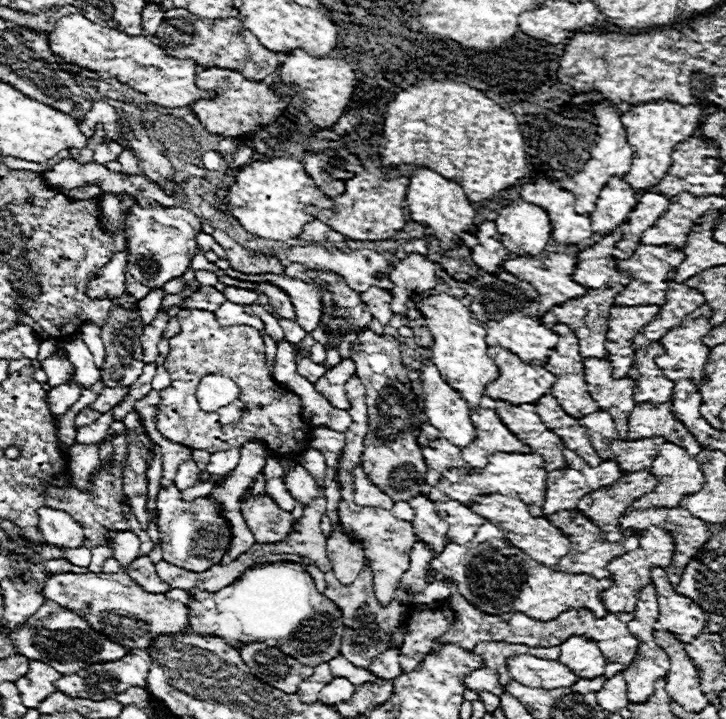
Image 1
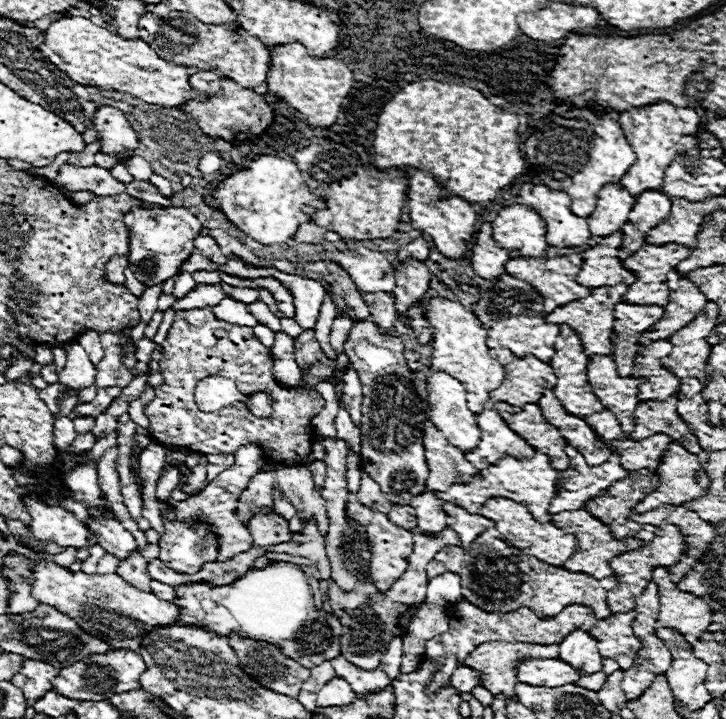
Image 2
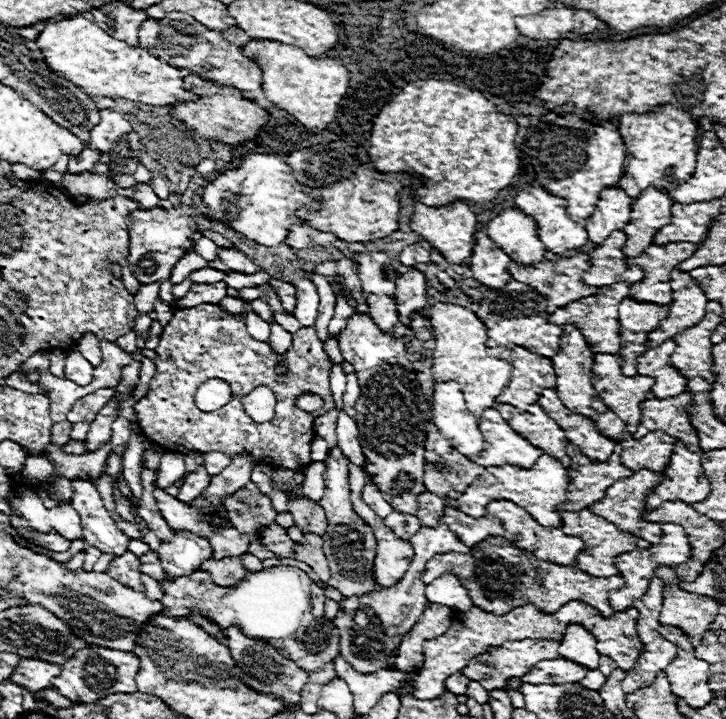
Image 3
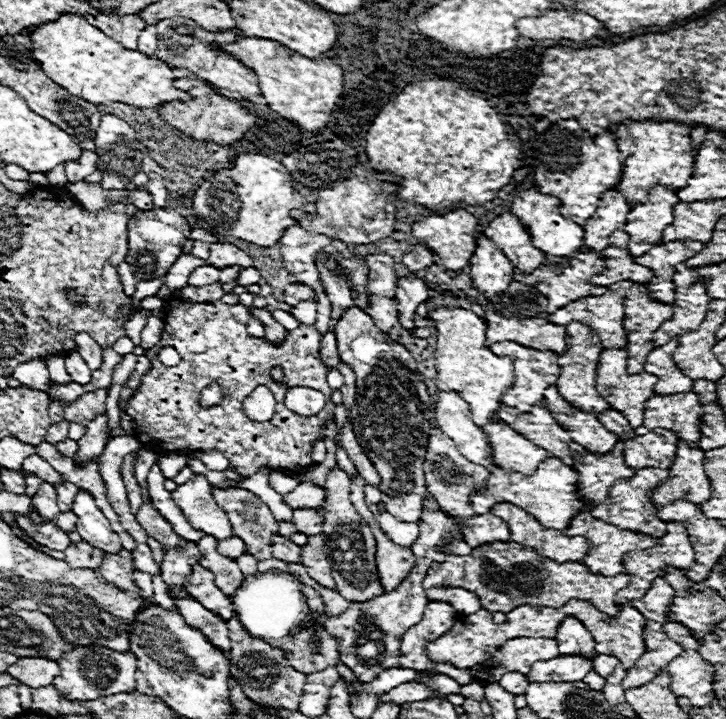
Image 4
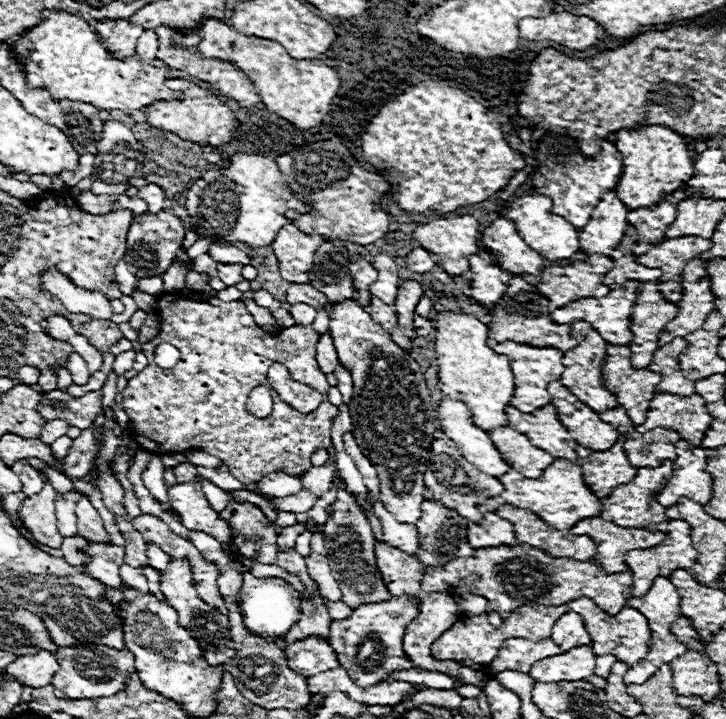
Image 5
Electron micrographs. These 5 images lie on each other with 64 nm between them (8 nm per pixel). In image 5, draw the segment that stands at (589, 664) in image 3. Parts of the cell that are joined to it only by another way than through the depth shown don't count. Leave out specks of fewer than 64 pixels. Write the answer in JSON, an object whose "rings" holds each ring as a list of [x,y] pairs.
{"rings":[[[576,612],[562,614],[556,620],[550,638],[556,640],[556,644],[560,644],[562,652],[568,652],[568,648],[578,648],[578,646],[584,646],[584,644],[592,646],[592,638],[586,632],[580,614],[576,614]]]}

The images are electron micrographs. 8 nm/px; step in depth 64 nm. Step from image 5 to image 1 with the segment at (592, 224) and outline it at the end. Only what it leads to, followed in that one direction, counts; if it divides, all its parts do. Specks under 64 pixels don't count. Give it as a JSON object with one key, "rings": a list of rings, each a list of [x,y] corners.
{"rings":[[[624,178],[610,180],[596,200],[596,210],[590,214],[592,232],[612,232],[620,226],[628,212],[636,206],[636,192]]]}

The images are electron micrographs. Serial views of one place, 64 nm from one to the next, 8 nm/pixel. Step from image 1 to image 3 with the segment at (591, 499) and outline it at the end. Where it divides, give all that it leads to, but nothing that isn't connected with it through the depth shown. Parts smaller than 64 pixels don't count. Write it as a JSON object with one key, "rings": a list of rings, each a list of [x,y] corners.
{"rings":[[[638,470],[634,472],[630,478],[622,478],[616,484],[612,484],[612,488],[608,488],[604,500],[592,504],[590,512],[616,524],[620,530],[632,534],[632,536],[640,536],[644,540],[648,540],[650,544],[654,544],[656,540],[660,540],[662,536],[662,528],[660,524],[652,524],[652,522],[644,522],[644,506],[646,506],[646,496],[654,492],[654,488],[664,480],[662,472],[650,472],[650,470]]]}

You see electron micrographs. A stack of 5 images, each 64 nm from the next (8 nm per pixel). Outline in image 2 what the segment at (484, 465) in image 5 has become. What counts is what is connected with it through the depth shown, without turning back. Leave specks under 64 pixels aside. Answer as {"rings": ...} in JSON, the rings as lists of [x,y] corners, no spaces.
{"rings":[[[428,370],[426,390],[428,390],[428,408],[430,408],[428,416],[430,416],[430,422],[444,434],[444,438],[452,446],[460,448],[462,452],[474,450],[480,442],[480,430],[478,430],[478,424],[474,420],[474,414],[466,406],[466,392],[460,386],[460,382],[454,380],[452,376],[444,374],[444,372]]]}

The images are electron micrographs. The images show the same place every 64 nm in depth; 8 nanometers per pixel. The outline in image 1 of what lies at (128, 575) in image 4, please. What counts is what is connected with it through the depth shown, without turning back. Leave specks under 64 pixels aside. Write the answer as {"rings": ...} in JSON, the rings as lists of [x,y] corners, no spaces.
{"rings":[[[148,556],[136,558],[132,562],[132,566],[128,566],[128,574],[132,576],[132,580],[136,580],[136,584],[142,584],[142,588],[146,588],[148,592],[168,592],[168,584],[156,574],[156,566],[152,564],[152,560]]]}

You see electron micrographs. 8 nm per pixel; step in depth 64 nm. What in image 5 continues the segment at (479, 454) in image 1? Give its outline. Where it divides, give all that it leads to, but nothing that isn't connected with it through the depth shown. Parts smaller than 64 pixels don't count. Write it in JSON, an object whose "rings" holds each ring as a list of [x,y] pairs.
{"rings":[[[510,426],[488,430],[488,436],[492,436],[492,442],[496,444],[496,448],[504,452],[504,458],[522,476],[528,476],[528,478],[540,476],[542,470],[554,460],[554,456],[532,446],[532,442],[524,434],[512,430]]]}

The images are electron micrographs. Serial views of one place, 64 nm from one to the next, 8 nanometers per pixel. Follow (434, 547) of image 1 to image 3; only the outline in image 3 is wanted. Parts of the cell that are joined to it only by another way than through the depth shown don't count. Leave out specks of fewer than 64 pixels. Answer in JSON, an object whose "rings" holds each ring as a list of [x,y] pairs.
{"rings":[[[428,491],[420,494],[417,497],[418,502],[418,520],[420,520],[420,526],[438,526],[440,520],[444,518],[444,500],[439,498],[436,494],[432,494]]]}

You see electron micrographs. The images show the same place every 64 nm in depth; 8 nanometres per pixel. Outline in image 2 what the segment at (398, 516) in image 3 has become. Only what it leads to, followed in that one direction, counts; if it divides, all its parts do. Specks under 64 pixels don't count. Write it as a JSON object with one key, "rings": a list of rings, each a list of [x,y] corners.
{"rings":[[[394,504],[388,516],[390,516],[390,520],[392,520],[394,524],[404,526],[404,528],[408,528],[408,530],[412,532],[416,531],[417,522],[412,506],[400,506],[400,504]]]}

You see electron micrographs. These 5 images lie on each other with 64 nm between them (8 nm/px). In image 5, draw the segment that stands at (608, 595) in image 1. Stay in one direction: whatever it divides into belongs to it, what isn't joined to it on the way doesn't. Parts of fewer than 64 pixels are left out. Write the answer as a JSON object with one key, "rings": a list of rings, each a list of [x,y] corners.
{"rings":[[[670,520],[668,528],[670,530],[668,530],[668,538],[664,540],[664,544],[658,544],[656,548],[646,548],[646,550],[632,550],[624,556],[624,562],[634,576],[632,596],[644,596],[650,590],[650,584],[654,582],[656,576],[670,576],[670,572],[678,568],[688,570],[696,562],[696,550],[690,540],[690,524],[684,520]]]}

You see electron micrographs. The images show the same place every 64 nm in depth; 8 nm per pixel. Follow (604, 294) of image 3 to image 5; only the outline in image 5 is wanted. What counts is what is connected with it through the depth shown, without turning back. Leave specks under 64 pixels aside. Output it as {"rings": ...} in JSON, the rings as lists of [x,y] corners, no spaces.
{"rings":[[[614,288],[610,290],[604,298],[580,298],[576,302],[570,302],[558,310],[554,310],[550,316],[556,320],[556,324],[570,324],[574,320],[586,320],[590,322],[598,334],[608,342],[608,344],[630,344],[632,342],[632,332],[630,332],[630,310],[632,304],[636,302],[636,294],[626,288]]]}

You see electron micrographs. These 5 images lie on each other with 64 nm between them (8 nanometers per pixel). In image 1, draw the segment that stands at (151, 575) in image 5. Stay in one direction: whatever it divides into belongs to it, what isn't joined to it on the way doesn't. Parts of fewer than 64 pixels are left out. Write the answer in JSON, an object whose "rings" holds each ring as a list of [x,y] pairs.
{"rings":[[[260,564],[248,568],[234,584],[218,592],[190,592],[194,594],[194,602],[188,604],[192,612],[190,624],[192,630],[202,636],[220,636],[234,648],[240,648],[240,644],[264,642],[276,646],[304,666],[316,666],[340,654],[344,638],[342,612],[332,600],[316,590],[312,576],[300,564]]]}

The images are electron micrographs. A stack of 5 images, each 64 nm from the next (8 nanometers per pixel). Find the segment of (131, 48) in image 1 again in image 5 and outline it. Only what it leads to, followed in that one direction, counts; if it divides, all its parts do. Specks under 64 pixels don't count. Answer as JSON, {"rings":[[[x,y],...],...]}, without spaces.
{"rings":[[[44,12],[44,20],[16,42],[16,56],[28,68],[28,84],[32,88],[46,86],[56,100],[80,100],[100,110],[140,110],[156,100],[184,98],[182,92],[166,86],[166,68],[144,64],[136,54],[122,60],[112,58],[88,22],[68,12]]]}

